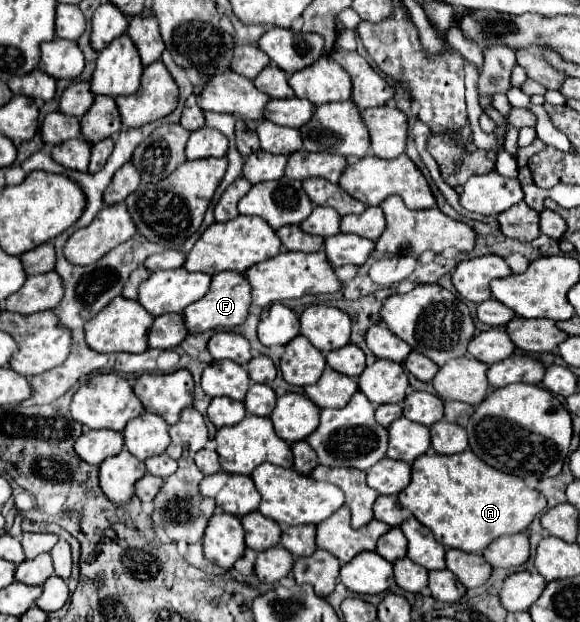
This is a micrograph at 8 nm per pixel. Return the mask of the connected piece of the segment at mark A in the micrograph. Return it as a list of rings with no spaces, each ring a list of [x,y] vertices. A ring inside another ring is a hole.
[[[469,449],[459,455],[433,453],[417,457],[411,483],[399,493],[399,503],[431,529],[441,545],[465,553],[481,553],[497,537],[525,531],[547,507],[543,495],[529,489],[523,479],[487,467]]]

